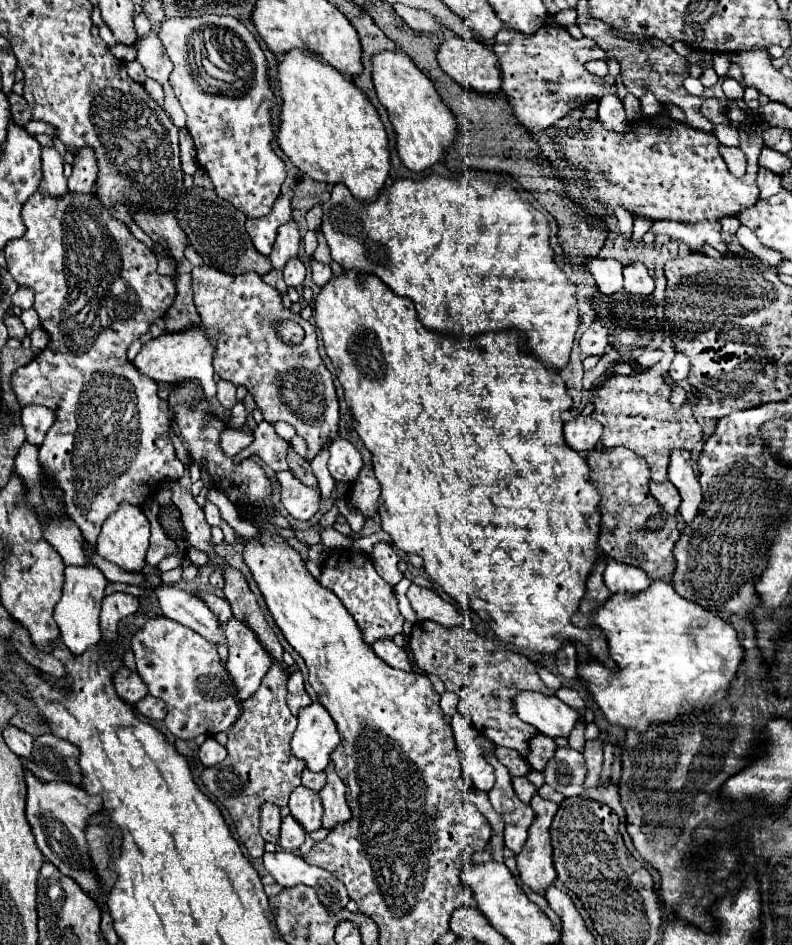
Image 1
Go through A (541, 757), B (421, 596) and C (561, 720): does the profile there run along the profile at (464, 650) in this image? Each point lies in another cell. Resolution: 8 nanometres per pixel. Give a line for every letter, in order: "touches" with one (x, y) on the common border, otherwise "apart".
A: touches (529, 746)
B: touches (441, 623)
C: touches (516, 710)

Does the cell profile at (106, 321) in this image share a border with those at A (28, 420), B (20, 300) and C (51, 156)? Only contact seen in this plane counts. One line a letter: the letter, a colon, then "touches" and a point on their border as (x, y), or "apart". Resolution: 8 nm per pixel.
A: touches (48, 409)
B: touches (32, 291)
C: touches (52, 195)

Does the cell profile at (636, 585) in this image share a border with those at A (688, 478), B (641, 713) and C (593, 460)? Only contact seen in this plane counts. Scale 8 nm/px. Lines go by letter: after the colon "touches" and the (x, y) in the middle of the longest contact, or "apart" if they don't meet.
A: apart
B: touches (633, 594)
C: touches (632, 565)

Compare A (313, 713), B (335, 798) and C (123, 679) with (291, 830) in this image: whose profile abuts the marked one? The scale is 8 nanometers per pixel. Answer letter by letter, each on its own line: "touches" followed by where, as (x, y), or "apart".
A: apart
B: apart
C: apart

